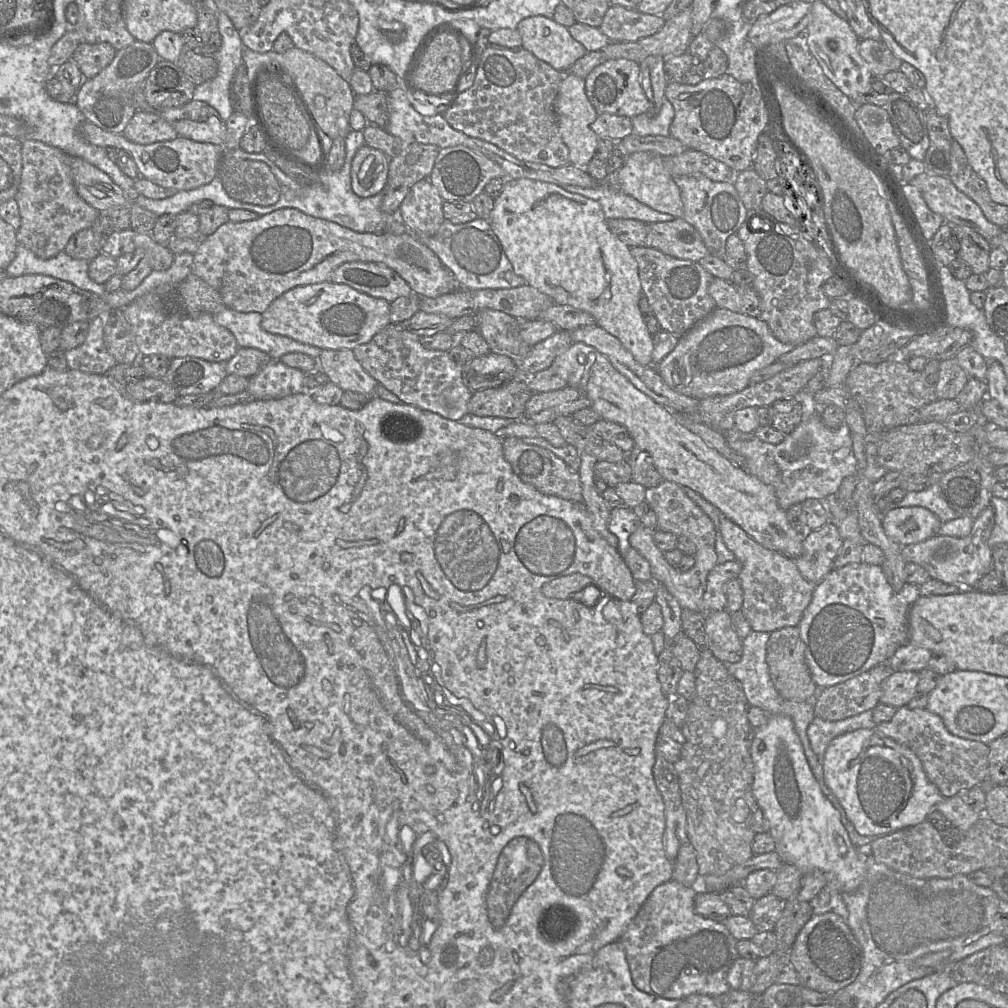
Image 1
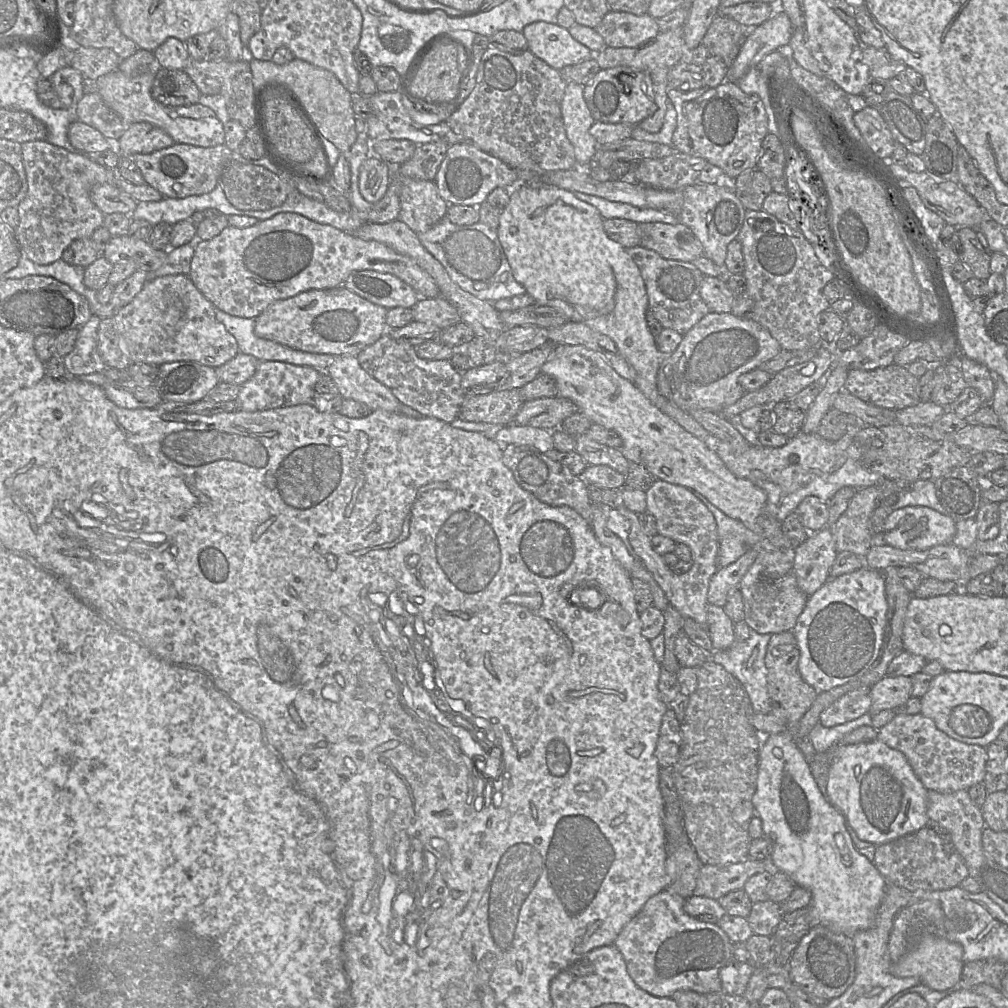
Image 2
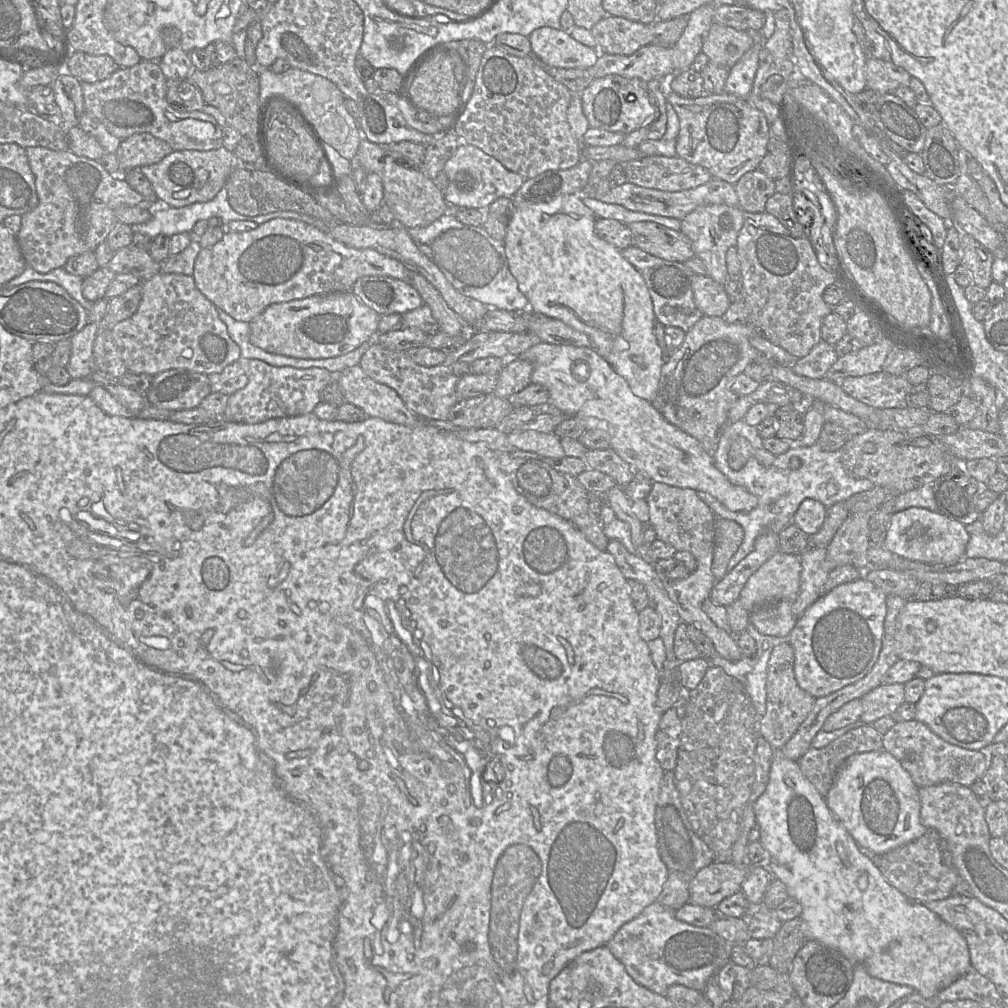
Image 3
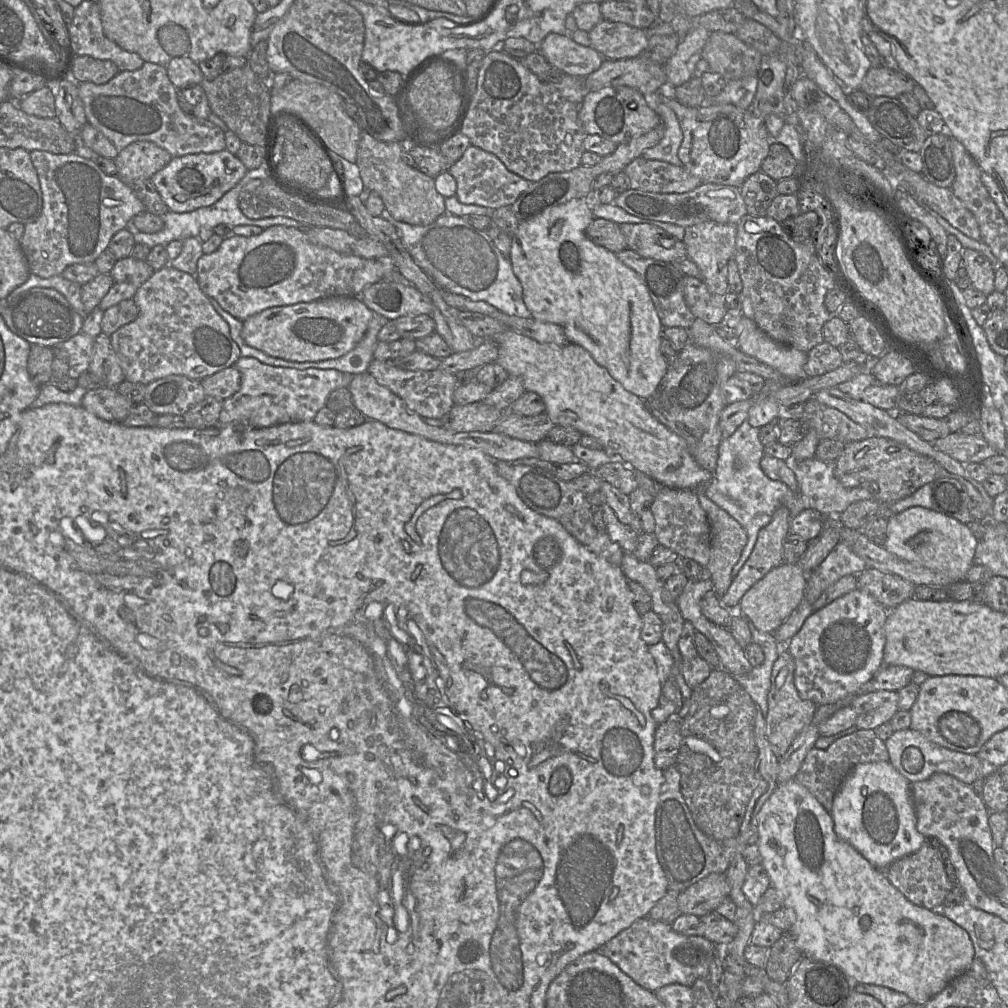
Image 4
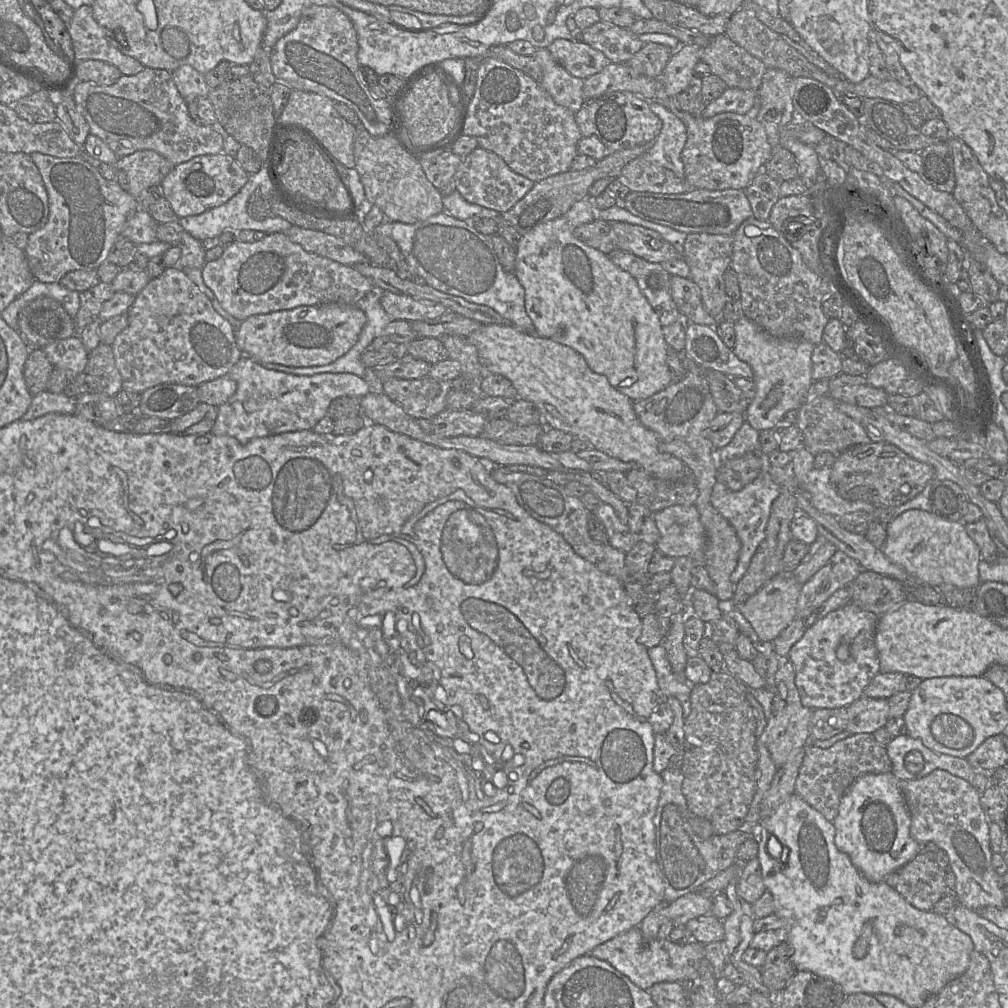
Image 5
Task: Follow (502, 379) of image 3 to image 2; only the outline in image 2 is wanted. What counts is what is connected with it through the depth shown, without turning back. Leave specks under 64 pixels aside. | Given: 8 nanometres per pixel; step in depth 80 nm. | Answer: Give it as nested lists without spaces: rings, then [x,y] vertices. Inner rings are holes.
[[[548,341],[529,352],[505,359],[509,376],[504,388],[520,389],[535,379],[541,373],[544,363],[551,356],[554,346]]]

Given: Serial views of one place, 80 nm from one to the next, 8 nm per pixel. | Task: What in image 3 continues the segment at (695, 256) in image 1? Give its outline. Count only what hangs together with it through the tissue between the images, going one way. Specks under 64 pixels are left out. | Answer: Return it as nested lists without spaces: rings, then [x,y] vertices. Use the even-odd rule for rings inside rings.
[[[644,221],[628,224],[632,246],[664,260],[684,263],[695,256],[690,240],[682,231]]]

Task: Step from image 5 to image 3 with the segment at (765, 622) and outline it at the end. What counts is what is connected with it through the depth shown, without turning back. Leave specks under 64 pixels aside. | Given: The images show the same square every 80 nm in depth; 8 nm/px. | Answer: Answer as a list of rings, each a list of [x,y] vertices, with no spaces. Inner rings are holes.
[[[777,551],[744,585],[739,601],[750,613],[781,600],[794,600],[799,592],[800,556]]]

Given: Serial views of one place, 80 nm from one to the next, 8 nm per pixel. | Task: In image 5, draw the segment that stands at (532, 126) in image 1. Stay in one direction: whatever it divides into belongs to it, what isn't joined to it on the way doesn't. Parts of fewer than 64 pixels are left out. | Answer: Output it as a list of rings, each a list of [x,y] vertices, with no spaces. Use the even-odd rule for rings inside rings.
[[[491,56],[480,59],[463,134],[475,137],[479,147],[497,154],[511,170],[535,183],[569,171],[582,138],[573,112],[555,103],[530,76]]]

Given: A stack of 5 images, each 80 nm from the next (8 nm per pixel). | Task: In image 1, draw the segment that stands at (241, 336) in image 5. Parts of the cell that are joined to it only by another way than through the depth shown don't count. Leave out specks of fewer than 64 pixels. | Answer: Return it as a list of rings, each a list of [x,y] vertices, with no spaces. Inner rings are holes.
[[[330,281],[297,286],[276,298],[262,313],[261,327],[320,349],[351,349],[369,342],[390,324],[390,302],[347,284]]]

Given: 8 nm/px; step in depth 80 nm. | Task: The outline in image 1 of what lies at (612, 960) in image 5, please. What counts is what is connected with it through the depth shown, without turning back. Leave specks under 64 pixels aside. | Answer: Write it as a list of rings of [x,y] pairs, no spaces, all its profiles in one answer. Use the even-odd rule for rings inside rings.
[[[671,879],[657,886],[620,937],[633,984],[641,991],[666,999],[686,999],[691,994],[720,998],[731,990],[727,974],[739,957],[737,941],[722,922],[705,918],[695,911],[698,886],[687,887]]]

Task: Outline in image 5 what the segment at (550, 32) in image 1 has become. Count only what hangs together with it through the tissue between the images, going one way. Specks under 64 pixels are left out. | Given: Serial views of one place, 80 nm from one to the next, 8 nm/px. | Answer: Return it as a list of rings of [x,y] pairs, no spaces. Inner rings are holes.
[[[556,39],[548,47],[553,58],[572,76],[585,80],[599,73],[610,61],[586,43]]]

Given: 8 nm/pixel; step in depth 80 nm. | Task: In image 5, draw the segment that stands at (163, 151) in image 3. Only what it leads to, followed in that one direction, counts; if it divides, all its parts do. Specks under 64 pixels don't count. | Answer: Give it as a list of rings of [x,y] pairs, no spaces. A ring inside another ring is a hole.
[[[139,150],[119,158],[116,165],[117,182],[138,200],[151,187],[159,187],[173,165],[153,150]]]

